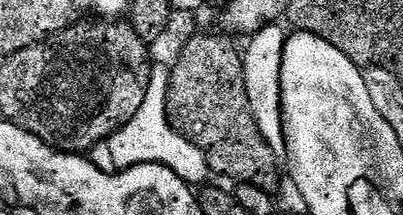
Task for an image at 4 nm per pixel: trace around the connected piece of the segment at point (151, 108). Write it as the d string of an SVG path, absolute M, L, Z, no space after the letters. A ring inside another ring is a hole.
M156 65L151 71L149 88L145 92L145 100L141 108L137 108L137 116L129 120L109 139L111 146L112 167L119 170L128 170L130 166L140 166L141 164L161 164L168 166L177 176L187 179L188 183L203 184L208 181L209 171L207 161L201 151L189 140L185 140L171 127L171 122L167 118L167 85L171 82L171 75L165 65Z

